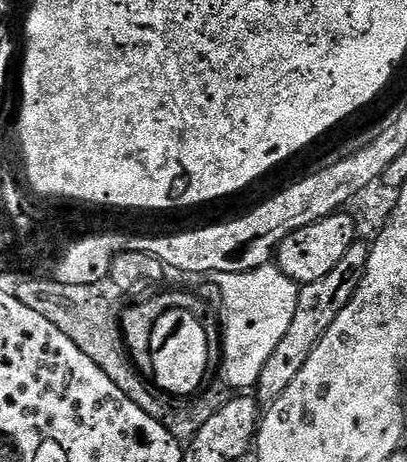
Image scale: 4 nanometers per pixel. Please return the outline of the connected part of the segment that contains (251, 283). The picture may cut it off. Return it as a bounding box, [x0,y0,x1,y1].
[205,264,300,391]

